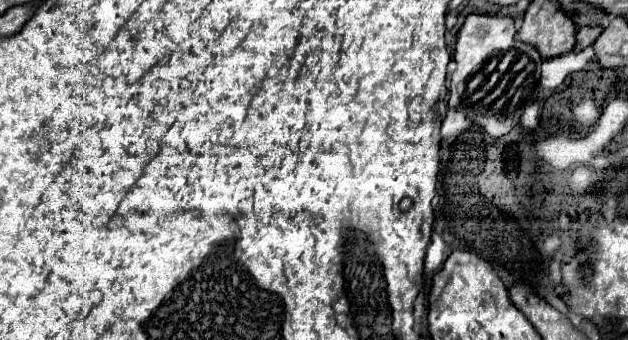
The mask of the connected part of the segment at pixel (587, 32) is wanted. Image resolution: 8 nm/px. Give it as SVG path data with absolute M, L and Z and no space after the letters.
M597 25L597 27L581 27L579 31L577 31L577 43L575 43L575 51L583 51L585 47L589 47L593 41L595 41L595 37L601 33L601 27Z

